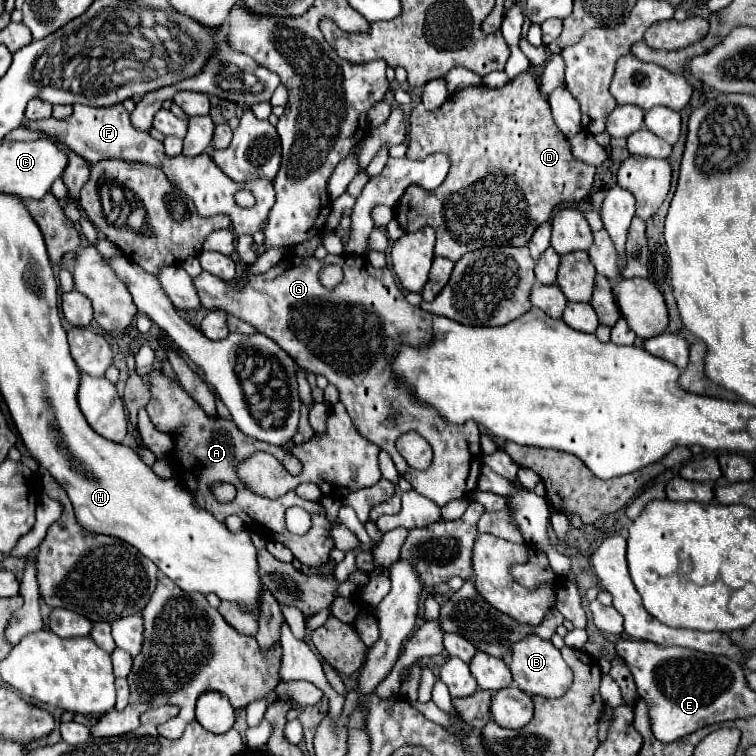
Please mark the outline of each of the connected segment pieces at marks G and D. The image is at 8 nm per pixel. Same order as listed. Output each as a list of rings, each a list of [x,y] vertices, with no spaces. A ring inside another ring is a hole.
[[[289,252],[269,272],[249,276],[247,266],[245,266],[239,278],[235,282],[225,282],[209,272],[203,272],[201,276],[197,276],[193,280],[193,284],[201,298],[201,306],[207,310],[225,310],[225,312],[237,316],[239,320],[251,324],[257,332],[263,332],[269,338],[273,338],[305,372],[323,374],[329,380],[329,384],[333,384],[337,388],[339,402],[343,402],[343,406],[347,408],[357,432],[363,438],[367,438],[369,442],[373,442],[373,444],[381,446],[385,452],[389,452],[399,474],[409,484],[413,484],[413,488],[419,494],[427,496],[437,506],[445,506],[449,500],[455,500],[455,498],[465,498],[477,488],[479,468],[483,466],[481,464],[481,448],[477,448],[477,440],[479,440],[479,430],[475,430],[477,424],[473,424],[473,422],[467,422],[465,426],[447,424],[445,420],[439,420],[439,416],[431,408],[427,408],[419,402],[411,404],[411,400],[413,400],[411,394],[393,382],[389,364],[397,352],[397,346],[399,344],[423,346],[431,340],[433,330],[431,330],[431,314],[421,310],[419,306],[411,306],[405,300],[405,296],[397,288],[395,278],[389,268],[373,268],[371,264],[367,264],[365,256],[343,256],[343,254],[331,256],[331,254],[327,254],[323,260],[317,260],[315,256],[299,258],[297,254]],[[325,264],[339,264],[345,272],[343,282],[335,290],[327,290],[319,282],[319,270]],[[239,278],[247,278],[243,288],[239,288]],[[409,430],[419,432],[431,444],[433,462],[439,464],[439,470],[413,470],[401,458],[401,454],[397,454],[395,440],[397,440],[397,436],[401,436]]]
[[[533,70],[519,74],[501,88],[463,88],[461,92],[449,96],[447,102],[433,112],[425,110],[419,102],[411,110],[407,138],[406,155],[409,159],[424,159],[433,152],[445,152],[451,158],[451,170],[443,186],[433,192],[419,186],[409,186],[399,198],[399,204],[393,208],[397,222],[405,232],[417,232],[423,226],[431,226],[437,232],[437,256],[433,258],[429,280],[421,290],[425,302],[431,302],[443,290],[449,282],[453,262],[457,262],[463,254],[483,246],[527,246],[535,228],[549,220],[557,204],[583,200],[593,186],[595,168],[573,156],[567,136],[553,122],[549,102],[541,94]],[[513,184],[521,190],[521,194],[513,194]]]

